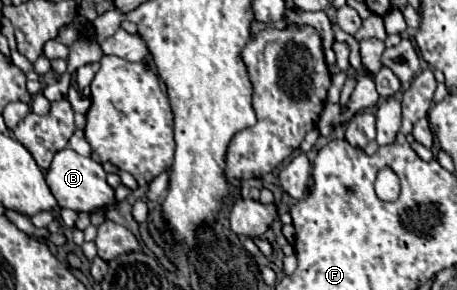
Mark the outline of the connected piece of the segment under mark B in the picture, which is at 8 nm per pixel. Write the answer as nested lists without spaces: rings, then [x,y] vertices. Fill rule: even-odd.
[[[63,149],[53,157],[53,163],[49,171],[45,173],[47,185],[53,191],[59,207],[73,209],[77,213],[95,213],[101,207],[111,207],[115,201],[115,189],[107,183],[107,173],[103,171],[103,165],[93,161],[91,157],[83,157],[75,153],[73,149]]]

